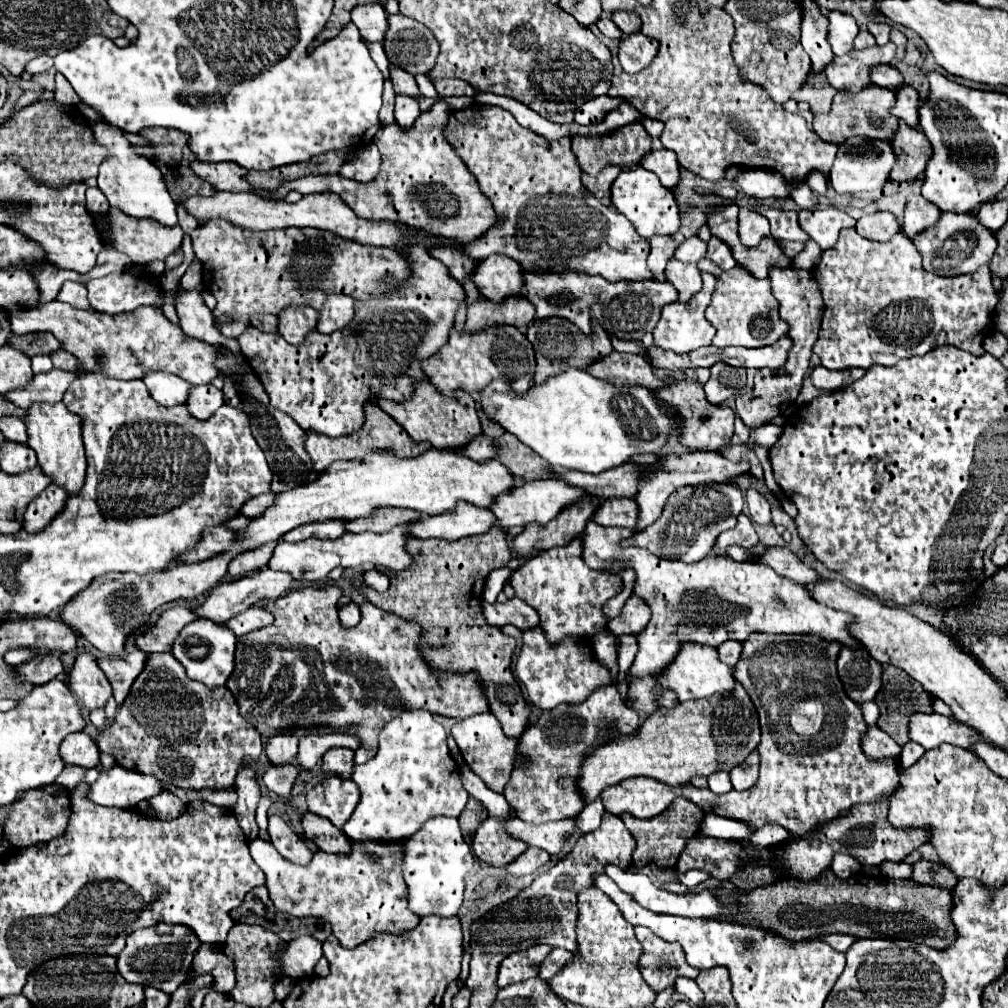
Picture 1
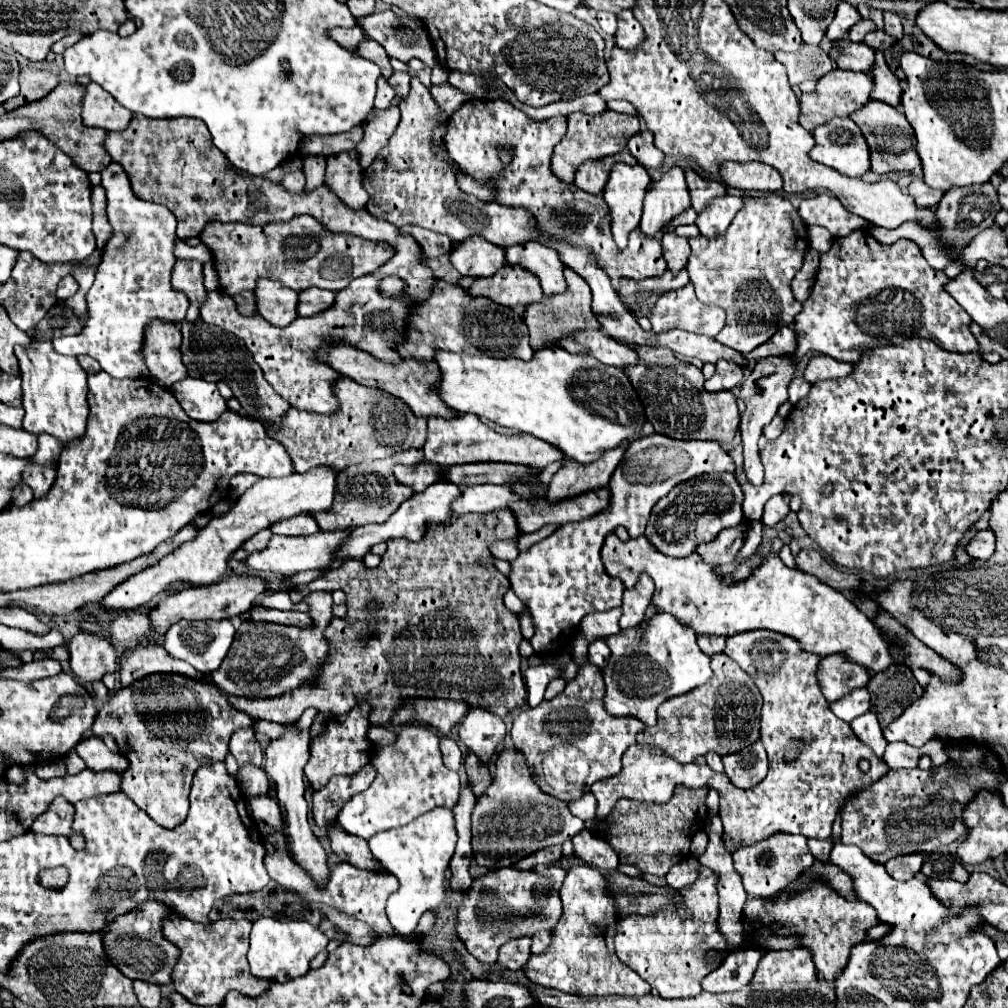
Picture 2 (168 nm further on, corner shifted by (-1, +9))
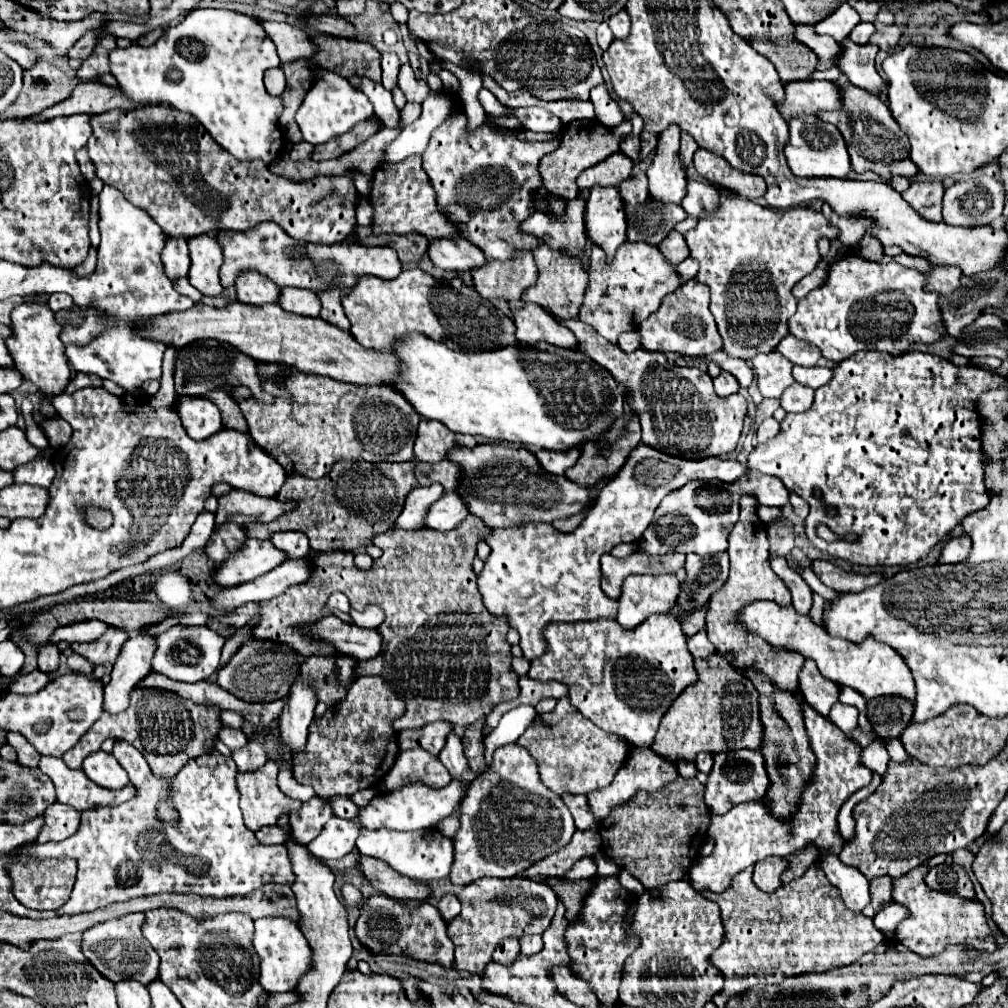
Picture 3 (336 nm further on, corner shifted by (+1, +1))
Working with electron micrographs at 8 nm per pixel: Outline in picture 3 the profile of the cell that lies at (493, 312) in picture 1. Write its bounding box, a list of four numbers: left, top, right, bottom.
[472,255,538,301]

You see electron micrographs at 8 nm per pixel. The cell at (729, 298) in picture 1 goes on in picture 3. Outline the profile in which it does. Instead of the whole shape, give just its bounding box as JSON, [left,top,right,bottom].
[684,193,834,361]

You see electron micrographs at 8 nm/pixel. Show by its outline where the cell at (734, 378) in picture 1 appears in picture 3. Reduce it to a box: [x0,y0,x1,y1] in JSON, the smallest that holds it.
[714,371,738,397]

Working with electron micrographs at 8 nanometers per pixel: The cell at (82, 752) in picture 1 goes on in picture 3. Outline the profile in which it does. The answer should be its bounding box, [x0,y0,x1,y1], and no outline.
[82,751,128,789]

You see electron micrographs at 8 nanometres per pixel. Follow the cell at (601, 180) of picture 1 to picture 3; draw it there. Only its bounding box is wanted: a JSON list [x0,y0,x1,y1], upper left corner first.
[578,153,634,191]

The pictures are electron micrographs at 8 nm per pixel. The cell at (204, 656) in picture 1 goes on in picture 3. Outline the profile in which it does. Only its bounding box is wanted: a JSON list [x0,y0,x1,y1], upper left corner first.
[152,625,226,681]

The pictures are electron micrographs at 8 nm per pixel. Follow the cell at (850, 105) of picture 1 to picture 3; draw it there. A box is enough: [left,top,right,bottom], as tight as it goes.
[782,79,842,121]

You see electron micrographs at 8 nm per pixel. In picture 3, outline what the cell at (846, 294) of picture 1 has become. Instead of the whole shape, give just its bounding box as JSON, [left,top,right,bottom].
[788,253,946,365]

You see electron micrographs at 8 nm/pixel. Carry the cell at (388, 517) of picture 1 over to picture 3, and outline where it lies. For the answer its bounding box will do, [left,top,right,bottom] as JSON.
[246,459,418,551]

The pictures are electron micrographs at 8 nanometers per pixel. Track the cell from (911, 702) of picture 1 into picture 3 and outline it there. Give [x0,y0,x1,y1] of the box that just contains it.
[868,695,914,737]

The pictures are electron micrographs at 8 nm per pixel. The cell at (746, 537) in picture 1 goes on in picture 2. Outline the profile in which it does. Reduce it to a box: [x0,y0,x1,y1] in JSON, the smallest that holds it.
[696,527,744,567]

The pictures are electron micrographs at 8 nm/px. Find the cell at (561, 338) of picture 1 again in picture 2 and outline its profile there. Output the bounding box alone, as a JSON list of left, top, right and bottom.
[524,267,600,351]

